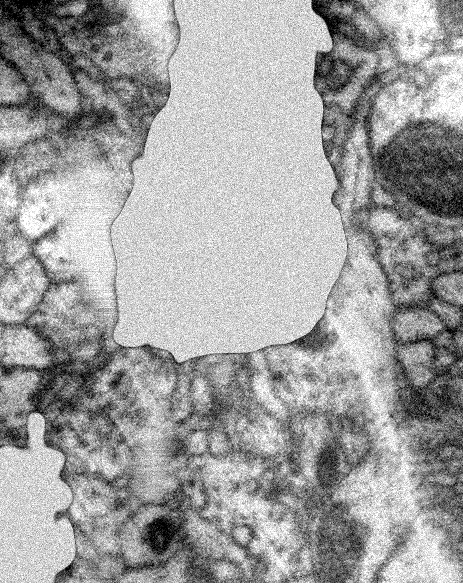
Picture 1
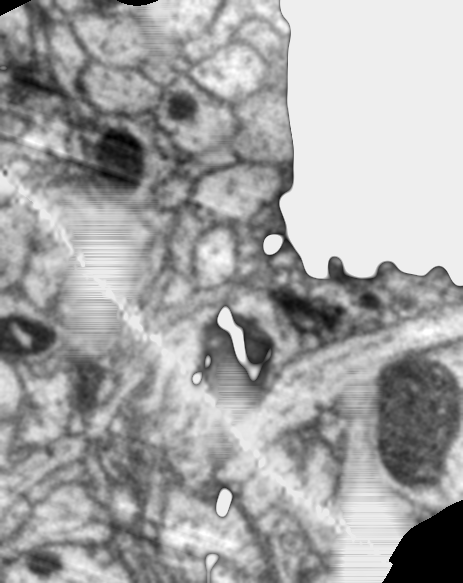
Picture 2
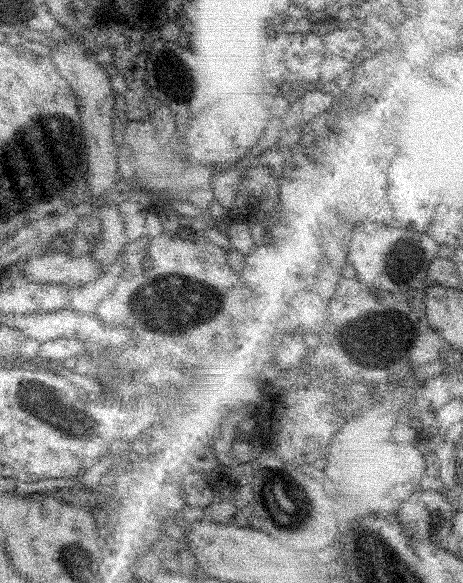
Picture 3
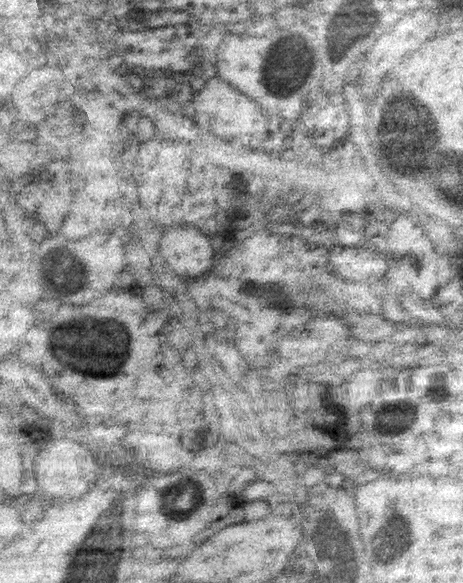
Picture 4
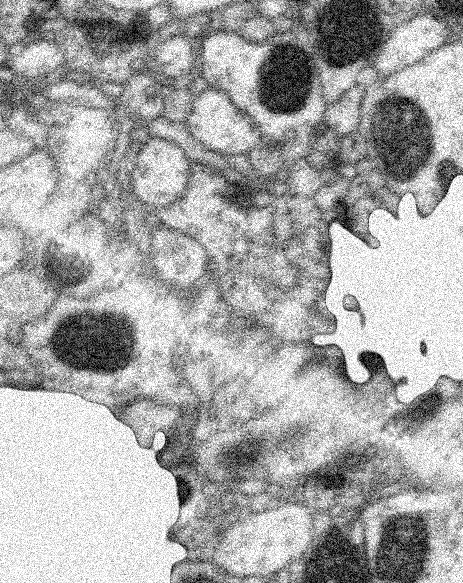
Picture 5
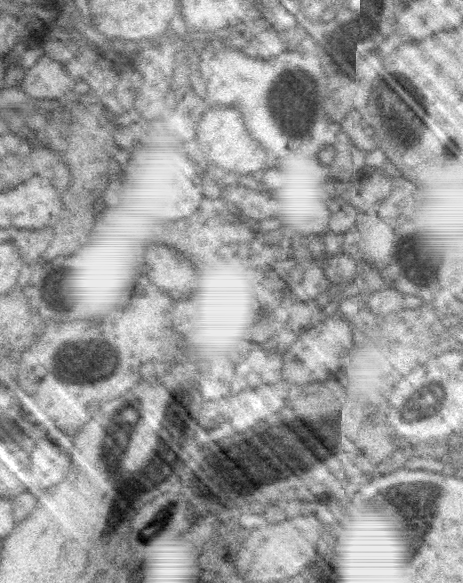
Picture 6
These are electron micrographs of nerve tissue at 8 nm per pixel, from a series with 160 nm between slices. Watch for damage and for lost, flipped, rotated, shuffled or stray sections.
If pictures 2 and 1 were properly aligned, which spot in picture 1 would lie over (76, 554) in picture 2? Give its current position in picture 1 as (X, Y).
(392, 559)

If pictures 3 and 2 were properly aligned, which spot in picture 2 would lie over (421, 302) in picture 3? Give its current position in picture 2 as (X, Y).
(134, 113)

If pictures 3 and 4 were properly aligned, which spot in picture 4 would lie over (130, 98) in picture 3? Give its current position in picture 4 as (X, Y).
(329, 92)

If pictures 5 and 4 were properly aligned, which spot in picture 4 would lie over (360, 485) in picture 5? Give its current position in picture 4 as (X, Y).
(347, 469)

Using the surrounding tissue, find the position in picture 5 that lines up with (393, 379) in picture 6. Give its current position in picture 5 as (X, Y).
(386, 395)

